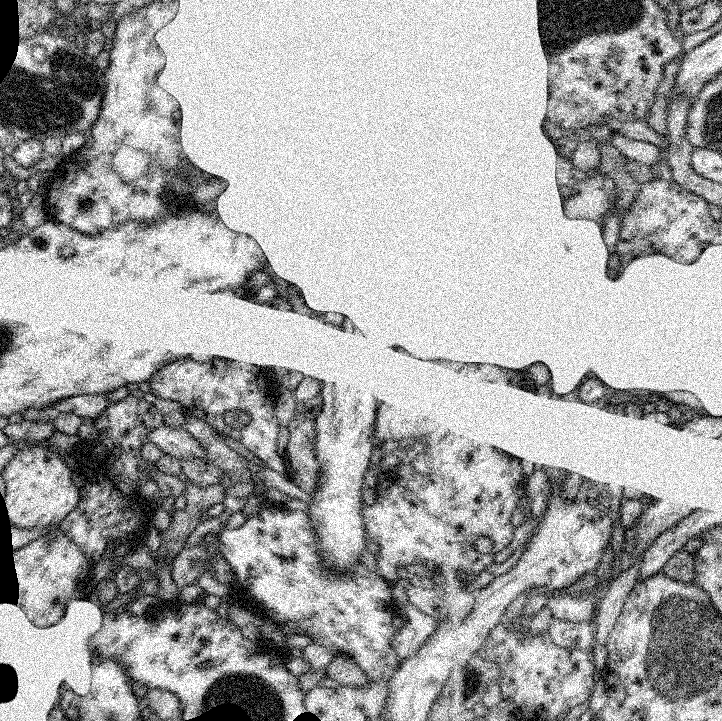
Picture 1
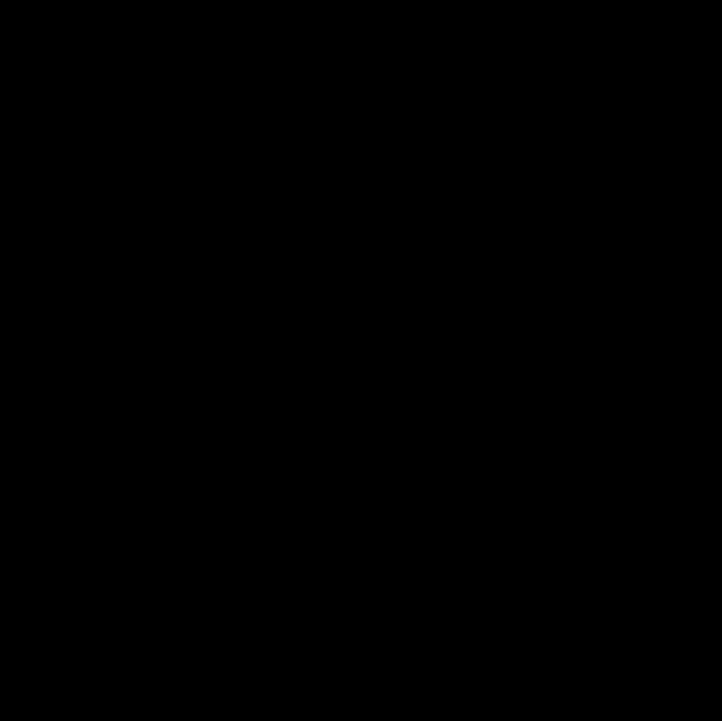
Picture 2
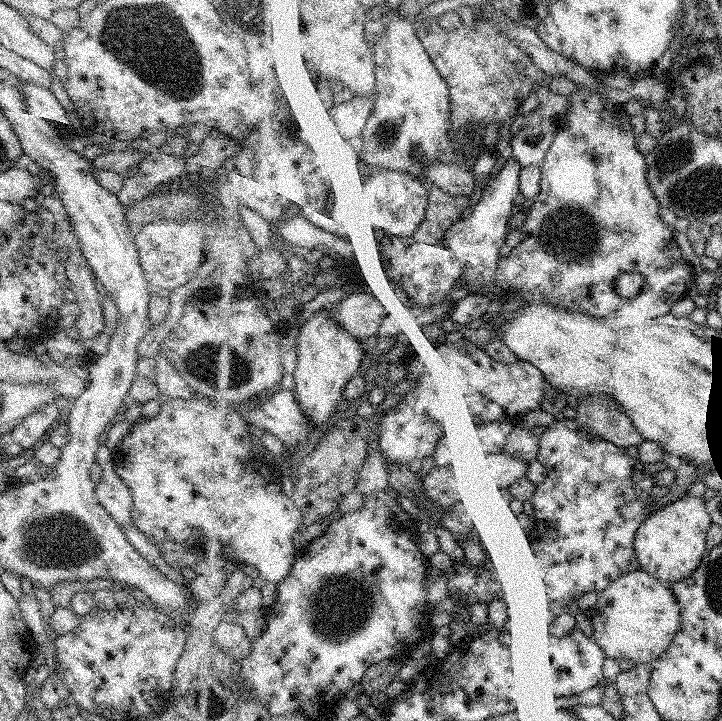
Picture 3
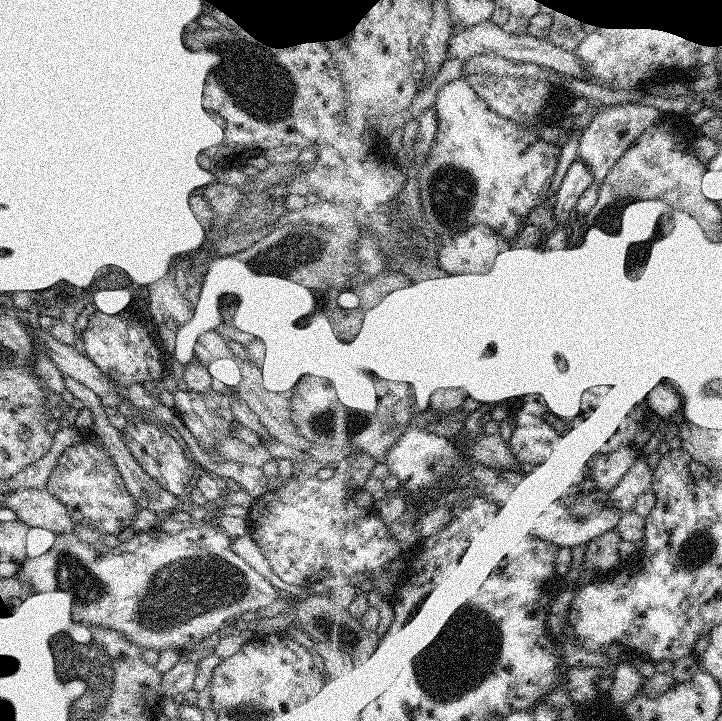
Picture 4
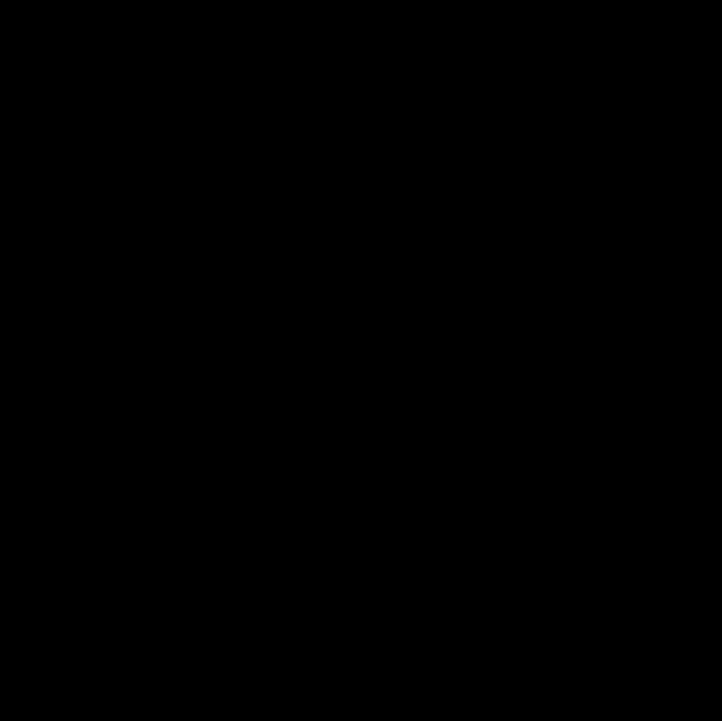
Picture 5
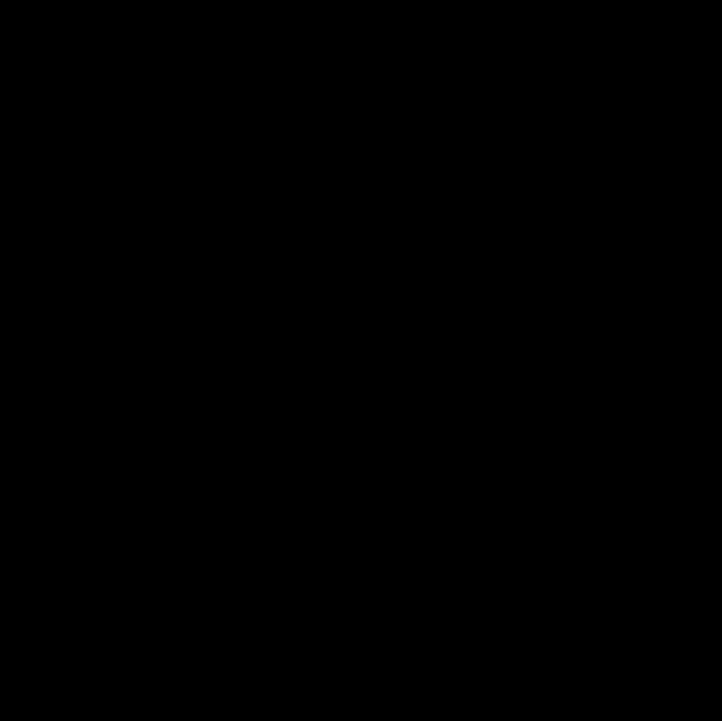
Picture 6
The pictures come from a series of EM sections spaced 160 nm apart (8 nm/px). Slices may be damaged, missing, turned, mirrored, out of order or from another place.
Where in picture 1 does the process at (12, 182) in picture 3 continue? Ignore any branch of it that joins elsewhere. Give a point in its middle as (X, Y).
(708, 163)

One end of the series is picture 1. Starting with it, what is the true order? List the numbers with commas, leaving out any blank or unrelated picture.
1, 3, 4

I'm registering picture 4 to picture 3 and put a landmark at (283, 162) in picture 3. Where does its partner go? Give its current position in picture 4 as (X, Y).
(370, 198)

